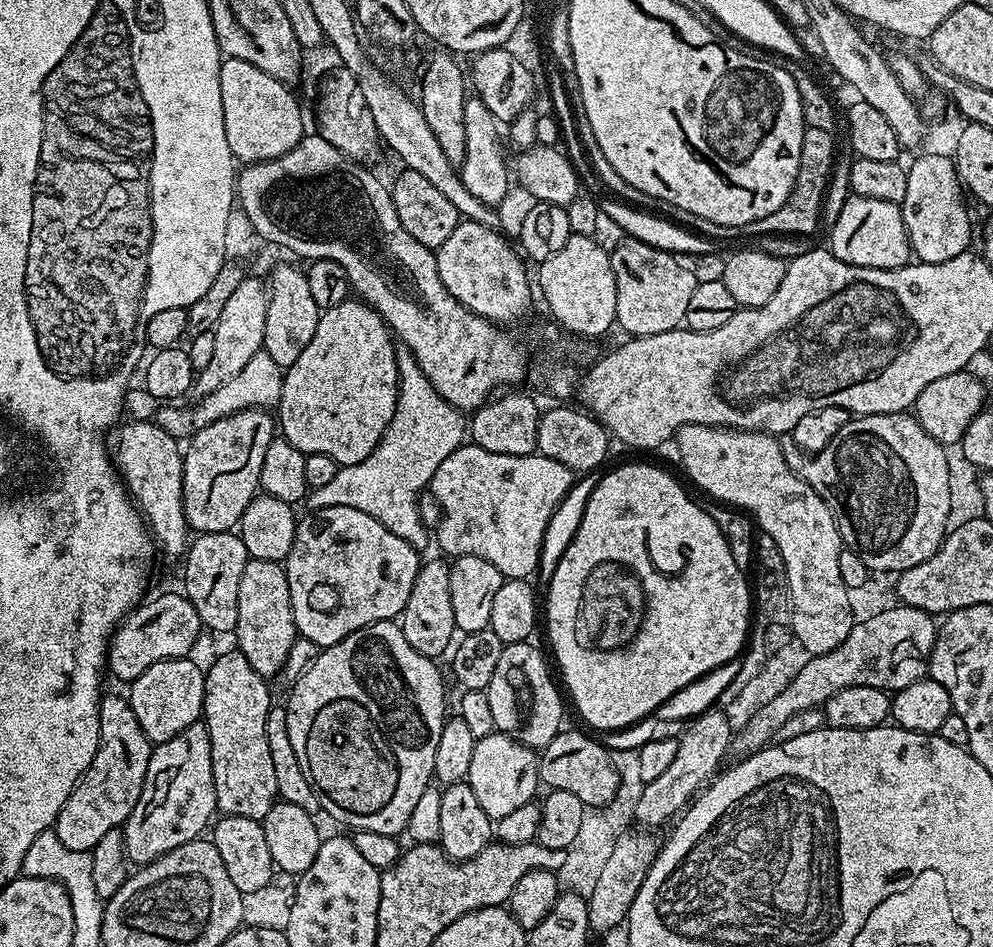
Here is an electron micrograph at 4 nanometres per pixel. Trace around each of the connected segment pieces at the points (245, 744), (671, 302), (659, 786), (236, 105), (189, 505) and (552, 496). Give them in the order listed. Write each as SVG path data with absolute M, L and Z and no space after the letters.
M239 650L224 652L212 665L207 665L204 673L204 710L202 723L208 727L210 738L210 758L214 770L214 790L216 791L216 811L226 816L241 816L263 821L264 815L277 803L274 782L274 761L270 758L270 742L266 742L266 718L274 700L268 693L269 681L259 676L246 662Z
M624 238L620 245L611 249L612 269L616 283L616 324L629 337L649 336L673 332L683 325L686 306L698 283L695 276L679 255L648 246L645 242Z
M716 706L709 708L701 716L695 717L685 727L689 728L684 733L679 733L678 752L674 754L674 762L670 762L670 767L660 777L654 778L654 782L644 784L644 793L636 800L636 820L640 823L637 825L652 829L666 823L668 819L671 821L679 817L693 797L717 775L728 744L730 748L734 740L734 730L728 722L727 715L718 709Z
M231 58L221 59L220 89L226 142L233 157L241 165L257 164L285 156L304 139L304 116L300 113L299 102L292 97L293 89L270 74L258 70L258 66Z
M263 408L242 409L190 436L183 449L182 498L186 522L193 533L230 532L239 525L246 506L258 494L262 461L272 439L274 416Z
M465 442L434 471L430 493L441 512L440 529L434 532L435 543L436 540L440 543L445 557L477 556L493 564L507 579L528 580L539 566L547 523L573 483L574 472L553 458L539 454L494 454L482 446Z

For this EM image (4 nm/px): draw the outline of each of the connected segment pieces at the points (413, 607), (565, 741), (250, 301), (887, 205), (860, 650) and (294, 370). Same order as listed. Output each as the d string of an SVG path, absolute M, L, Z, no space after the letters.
M425 559L421 563L418 578L414 578L414 587L410 589L410 598L406 598L406 606L398 617L402 634L406 634L406 642L410 642L418 654L433 658L440 658L444 651L445 655L453 647L458 632L454 622L454 606L450 602L450 567L443 559L440 560Z
M561 730L539 753L540 784L545 789L566 790L575 794L589 809L611 805L620 788L620 772L612 756L587 731Z
M253 278L244 279L242 284L238 286L238 290L230 295L226 301L226 306L222 309L220 320L217 321L212 333L214 334L214 354L210 357L210 362L205 368L199 369L196 379L192 381L191 395L196 398L213 394L214 390L218 390L220 386L230 381L236 374L241 373L246 367L246 362L254 357L254 354L261 352L264 346L264 331L266 330L266 310L268 309L268 293L269 289L260 280Z
M849 195L832 224L830 250L847 264L863 268L902 268L913 259L899 204Z
M895 607L884 608L881 612L866 617L865 620L857 619L852 625L850 634L846 634L846 642L842 642L842 646L838 646L826 654L809 656L806 666L802 666L802 670L798 670L798 675L792 679L790 686L786 686L786 690L782 690L782 694L778 694L770 702L766 702L766 706L762 706L762 710L755 712L750 718L750 722L746 722L746 726L739 729L734 740L735 747L745 748L743 751L748 754L769 747L776 740L778 730L789 727L793 723L791 720L799 712L808 712L811 708L819 709L834 694L838 694L838 690L846 690L850 686L874 686L883 692L895 694L906 686L925 679L928 676L928 660L932 656L936 641L937 621L932 621L935 620L933 613L923 612L917 608Z
M349 298L338 306L323 309L314 338L310 338L310 346L306 346L298 362L283 373L278 403L278 428L284 431L281 432L283 439L291 442L299 452L326 454L340 466L370 458L386 426L390 426L398 402L400 379L396 350L393 333L384 319L359 299Z

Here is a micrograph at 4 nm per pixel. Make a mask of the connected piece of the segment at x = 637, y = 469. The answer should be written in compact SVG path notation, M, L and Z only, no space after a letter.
M624 464L624 465L622 465L622 466L621 466L621 468L616 468L616 469L614 469L614 470L613 470L613 472L608 472L608 473L606 473L606 474L604 474L604 473L603 473L603 475L601 475L601 476L600 476L600 477L599 477L599 480L598 480L598 482L597 482L597 486L596 486L596 489L595 489L595 490L593 490L593 493L592 493L592 494L590 494L590 498L589 498L589 501L588 501L588 502L586 502L586 508L585 508L585 513L584 513L584 514L582 514L582 520L581 520L581 525L580 525L580 526L578 526L578 530L577 530L577 533L576 533L576 534L574 534L574 538L573 538L573 541L572 541L572 542L570 542L570 544L569 544L569 548L568 548L568 549L567 549L567 550L566 550L566 552L565 552L565 553L564 553L564 554L562 554L562 558L561 558L561 561L560 561L560 562L558 562L558 566L557 566L557 570L556 570L556 575L555 575L555 576L553 576L553 578L552 578L552 579L551 579L551 580L549 580L549 581L548 581L548 582L547 582L547 584L546 584L546 589L548 589L548 640L549 640L549 642L550 642L550 643L552 643L552 652L553 652L553 654L554 654L554 655L556 655L556 664L557 664L557 666L558 666L558 667L560 667L560 672L561 672L561 674L562 674L562 675L564 675L564 684L565 684L565 685L564 685L564 684L563 684L563 687L564 687L564 688L565 688L565 689L566 689L566 692L567 692L567 688L566 688L566 687L568 687L568 692L569 692L569 694L570 694L570 695L572 695L572 700L573 700L573 702L574 702L574 703L576 703L576 708L577 708L577 710L578 710L578 711L580 711L580 716L581 716L581 718L582 718L582 719L584 719L584 720L585 720L585 722L586 722L586 723L588 723L588 724L589 724L589 726L588 726L588 725L587 725L587 727L588 727L588 728L589 728L589 729L592 729L592 728L609 728L609 730L615 730L615 729L617 729L617 728L627 728L627 727L628 727L628 725L629 725L629 724L634 724L634 723L636 723L636 721L638 721L638 720L642 720L642 719L644 719L644 717L646 717L646 716L650 716L650 715L653 715L653 713L655 713L655 711L656 711L656 709L657 709L657 708L659 708L659 707L660 707L660 705L661 705L661 704L664 704L664 703L665 703L665 702L667 702L667 700L669 700L669 698L670 698L670 697L671 697L671 696L672 696L672 695L673 695L673 694L674 694L674 693L676 693L676 692L677 692L677 691L678 691L678 690L682 690L682 689L683 689L683 688L685 688L685 687L686 687L686 686L690 686L690 682L694 682L694 681L695 681L695 680L697 680L697 679L698 679L698 678L702 678L702 677L703 677L703 676L705 676L705 674L706 674L706 673L707 673L707 672L712 672L712 671L713 671L713 670L714 670L714 669L716 669L716 668L717 668L717 667L718 667L718 666L722 666L722 665L723 665L723 664L725 664L725 663L726 663L726 662L730 662L730 661L731 661L731 660L734 660L734 659L737 659L737 657L739 657L739 656L740 656L740 655L741 655L741 653L743 653L743 652L744 652L744 651L745 651L745 648L746 648L746 641L747 641L747 640L748 640L748 639L749 639L749 636L750 636L750 617L751 617L751 616L752 616L752 615L753 615L753 612L754 612L754 596L753 596L753 593L752 593L752 592L751 592L751 591L750 591L750 580L749 580L749 577L748 577L748 580L747 580L747 578L746 578L746 577L744 577L744 576L747 576L747 575L746 575L746 572L745 572L745 569L743 569L743 568L740 568L740 567L739 567L739 566L738 566L738 562L734 562L734 554L730 554L730 546L726 546L726 538L722 538L722 530L718 530L718 526L717 526L717 525L716 525L716 523L715 523L715 522L714 522L714 518L710 518L710 514L706 514L706 510L705 510L705 509L704 509L704 507L703 507L703 506L701 506L701 505L700 505L700 504L699 504L699 503L698 503L698 504L697 504L697 505L696 505L696 504L695 504L695 502L694 502L694 501L692 501L692 500L691 500L691 498L690 498L690 497L688 497L688 492L687 492L687 490L686 490L686 489L684 489L684 488L683 488L683 486L682 486L682 485L680 485L680 484L679 484L679 482L678 482L678 481L676 481L676 480L675 480L675 478L674 478L674 477L672 477L672 476L671 476L671 474L670 474L670 473L668 473L668 472L663 472L663 470L662 470L662 469L660 469L660 468L655 468L655 466L654 466L654 465L652 465L652 464Z

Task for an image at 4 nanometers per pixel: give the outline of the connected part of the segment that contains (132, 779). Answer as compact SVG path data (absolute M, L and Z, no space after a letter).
M105 695L101 699L100 738L104 744L100 744L96 764L87 772L88 780L83 780L80 788L76 788L76 796L68 800L68 808L58 814L54 825L58 838L62 838L62 846L70 846L70 850L91 852L110 830L133 819L132 811L146 782L154 745L146 738L142 726L138 726L138 717L123 695Z

